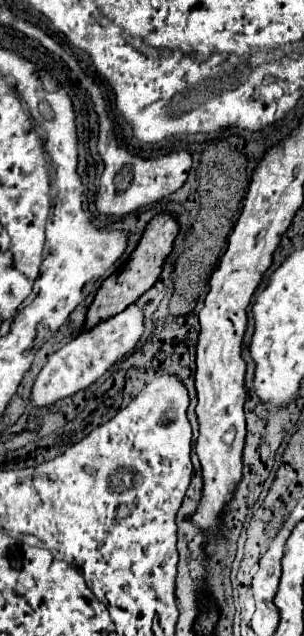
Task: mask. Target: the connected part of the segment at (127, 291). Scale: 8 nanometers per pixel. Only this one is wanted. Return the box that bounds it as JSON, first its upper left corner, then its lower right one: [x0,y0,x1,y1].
[84,213,178,331]

